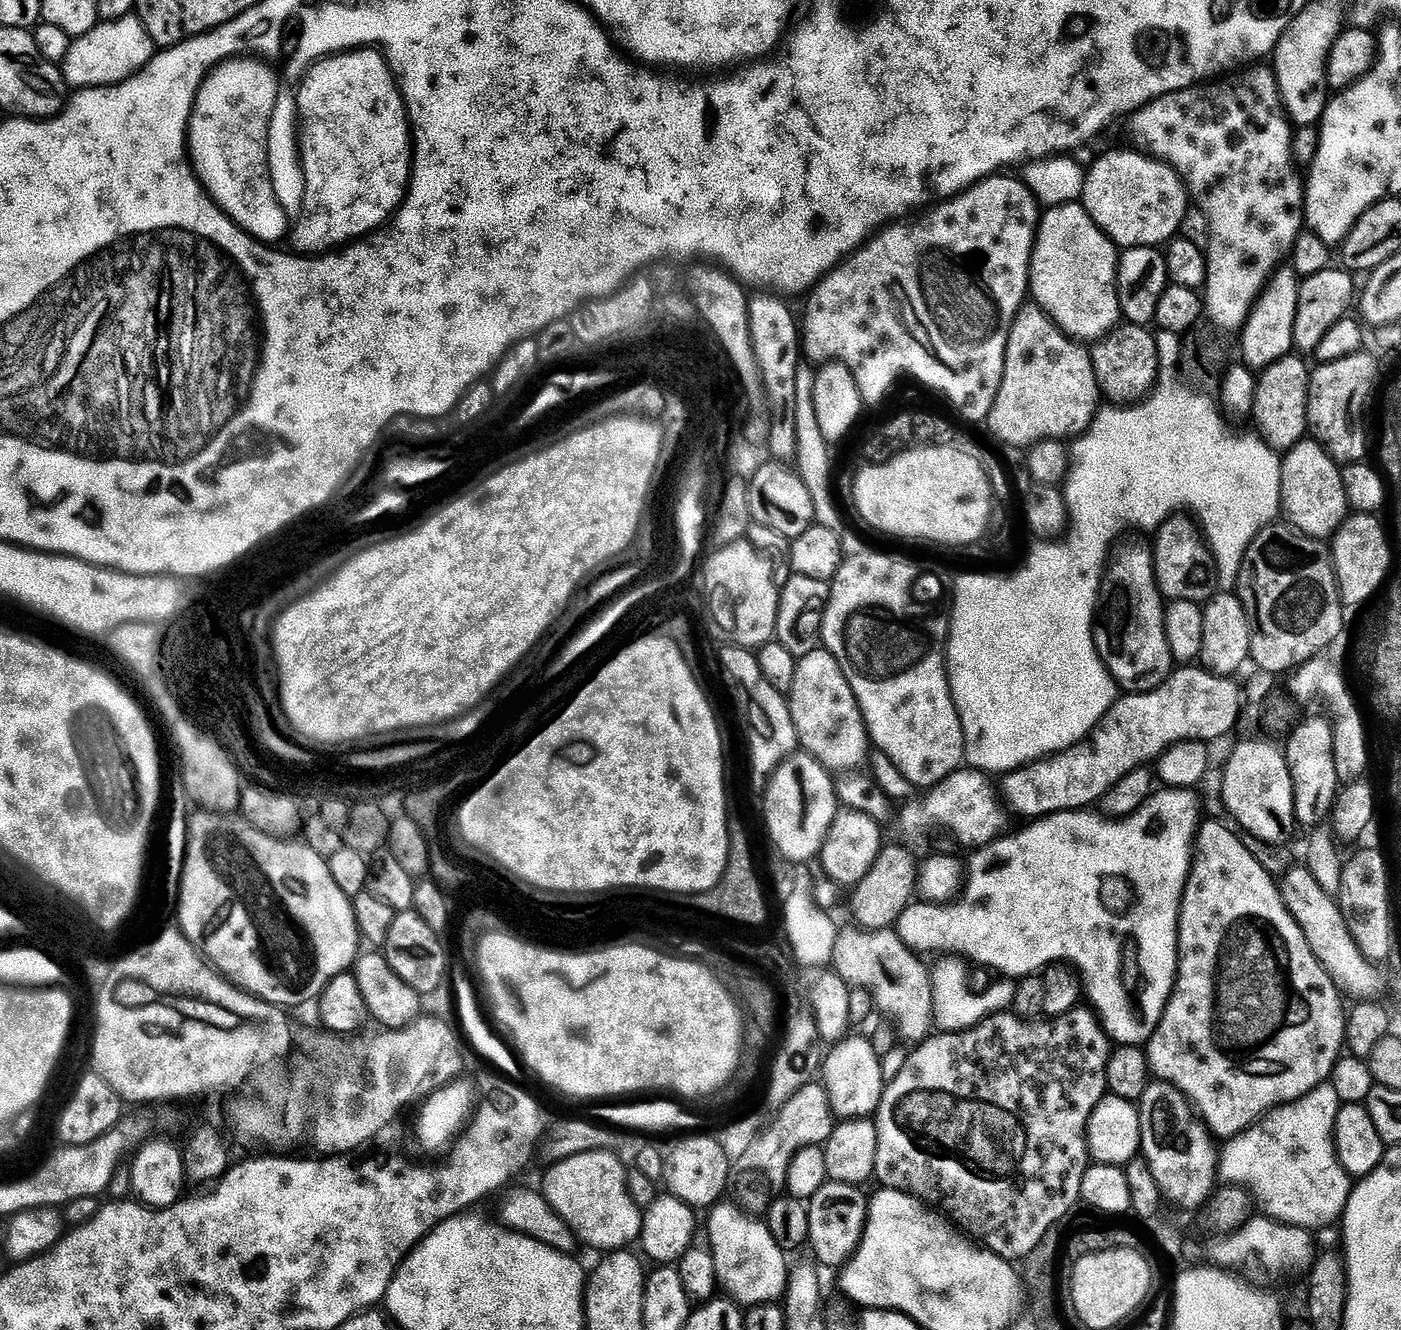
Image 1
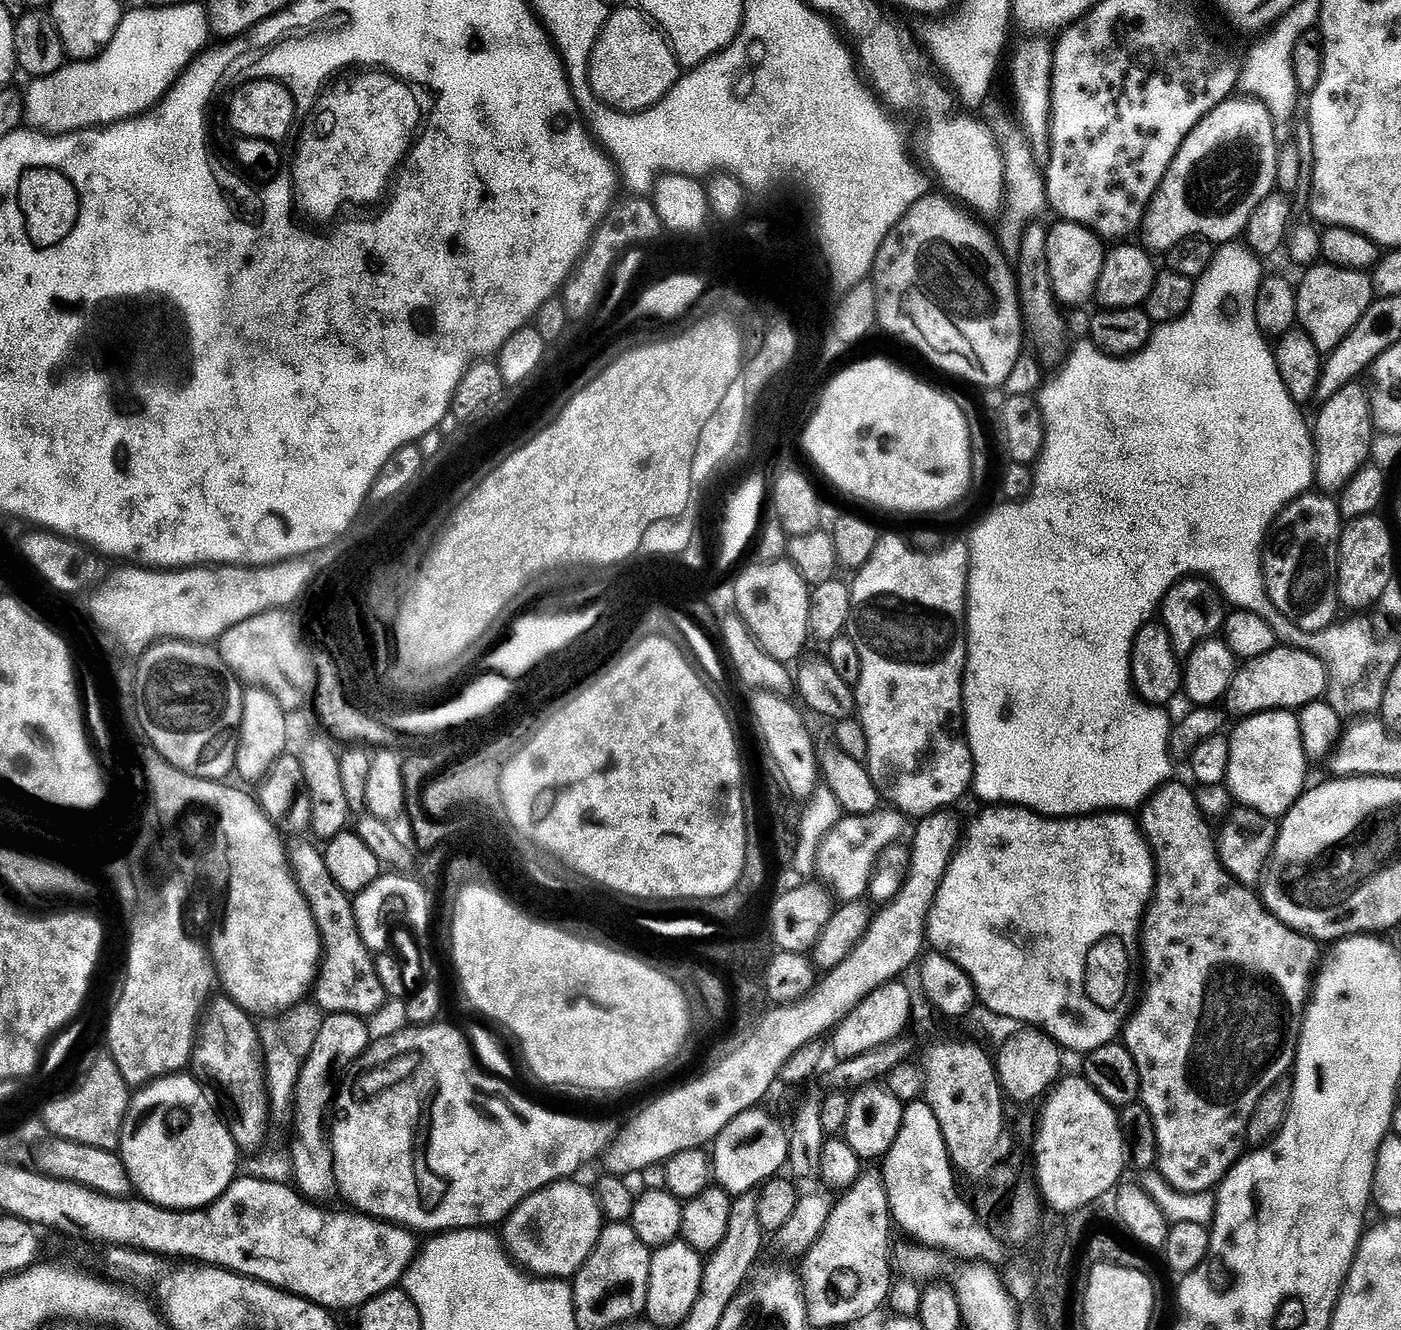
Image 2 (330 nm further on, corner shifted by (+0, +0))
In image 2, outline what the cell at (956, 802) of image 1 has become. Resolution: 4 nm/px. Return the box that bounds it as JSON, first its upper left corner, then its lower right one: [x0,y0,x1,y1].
[815,810,906,902]

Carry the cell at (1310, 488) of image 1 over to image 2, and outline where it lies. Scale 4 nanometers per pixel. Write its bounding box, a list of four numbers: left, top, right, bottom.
[1316,382,1372,494]

